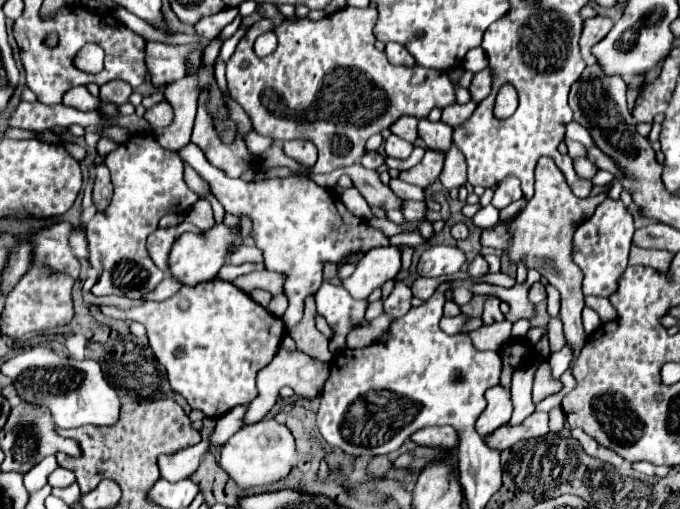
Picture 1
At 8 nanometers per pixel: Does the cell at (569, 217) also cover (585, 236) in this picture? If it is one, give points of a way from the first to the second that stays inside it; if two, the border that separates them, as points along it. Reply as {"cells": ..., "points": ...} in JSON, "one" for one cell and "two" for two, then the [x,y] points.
{"cells":"two","points":[[585,296],[582,287],[583,273],[575,264],[573,258],[574,235],[578,227],[590,219],[594,211],[596,211],[596,207],[609,196]]}

